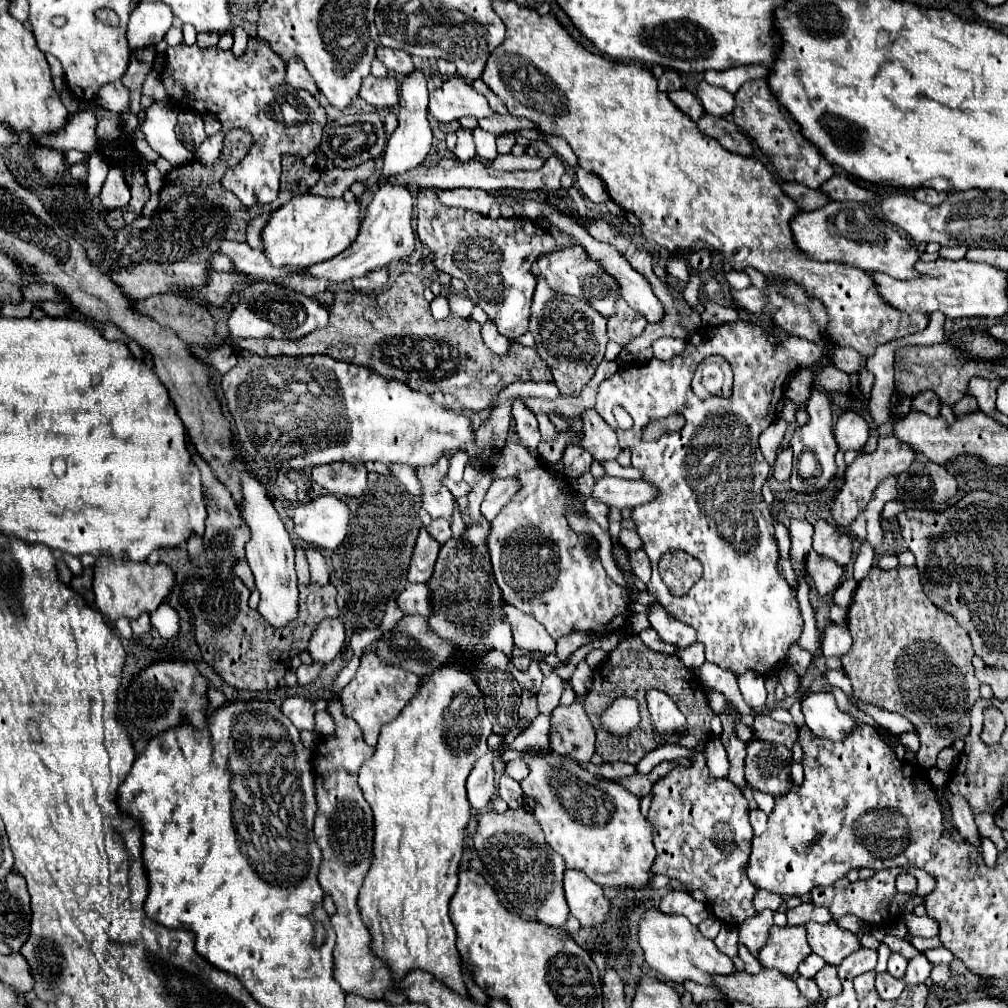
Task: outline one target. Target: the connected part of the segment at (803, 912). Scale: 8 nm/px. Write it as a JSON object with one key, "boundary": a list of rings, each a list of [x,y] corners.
{"boundary":[[[804,902],[796,908],[790,908],[786,912],[786,916],[788,916],[790,926],[802,926],[802,924],[808,924],[808,922],[820,922],[820,924],[832,922],[830,910],[816,906],[816,904],[810,904],[810,902]]]}

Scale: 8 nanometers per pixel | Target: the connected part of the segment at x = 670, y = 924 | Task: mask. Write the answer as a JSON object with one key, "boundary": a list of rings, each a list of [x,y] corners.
{"boundary":[[[648,910],[644,920],[640,922],[640,946],[644,950],[646,964],[676,984],[694,980],[698,984],[716,986],[714,984],[716,974],[728,976],[736,972],[732,960],[726,954],[718,952],[714,942],[702,936],[696,926],[692,926],[686,918],[668,916],[662,914],[660,910]]]}

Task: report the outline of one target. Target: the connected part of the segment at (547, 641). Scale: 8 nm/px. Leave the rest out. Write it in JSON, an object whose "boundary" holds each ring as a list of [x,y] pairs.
{"boundary":[[[502,604],[502,618],[512,626],[514,644],[520,652],[524,654],[532,654],[532,652],[554,654],[556,652],[556,642],[550,638],[546,628],[538,620],[534,620],[530,614],[524,614],[516,610],[514,606]]]}

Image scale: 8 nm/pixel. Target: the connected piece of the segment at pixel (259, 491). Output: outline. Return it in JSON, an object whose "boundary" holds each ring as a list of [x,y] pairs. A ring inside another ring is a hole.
{"boundary":[[[244,478],[244,506],[240,512],[252,532],[252,538],[246,546],[246,560],[254,572],[256,588],[260,592],[258,612],[270,626],[284,628],[298,618],[298,580],[294,568],[294,546],[272,502],[264,498],[264,488],[258,482],[252,482],[252,478]]]}

